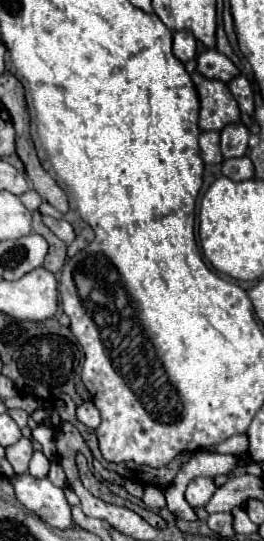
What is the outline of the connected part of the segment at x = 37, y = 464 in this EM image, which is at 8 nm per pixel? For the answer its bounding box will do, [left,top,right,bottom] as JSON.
[29,451,49,479]

